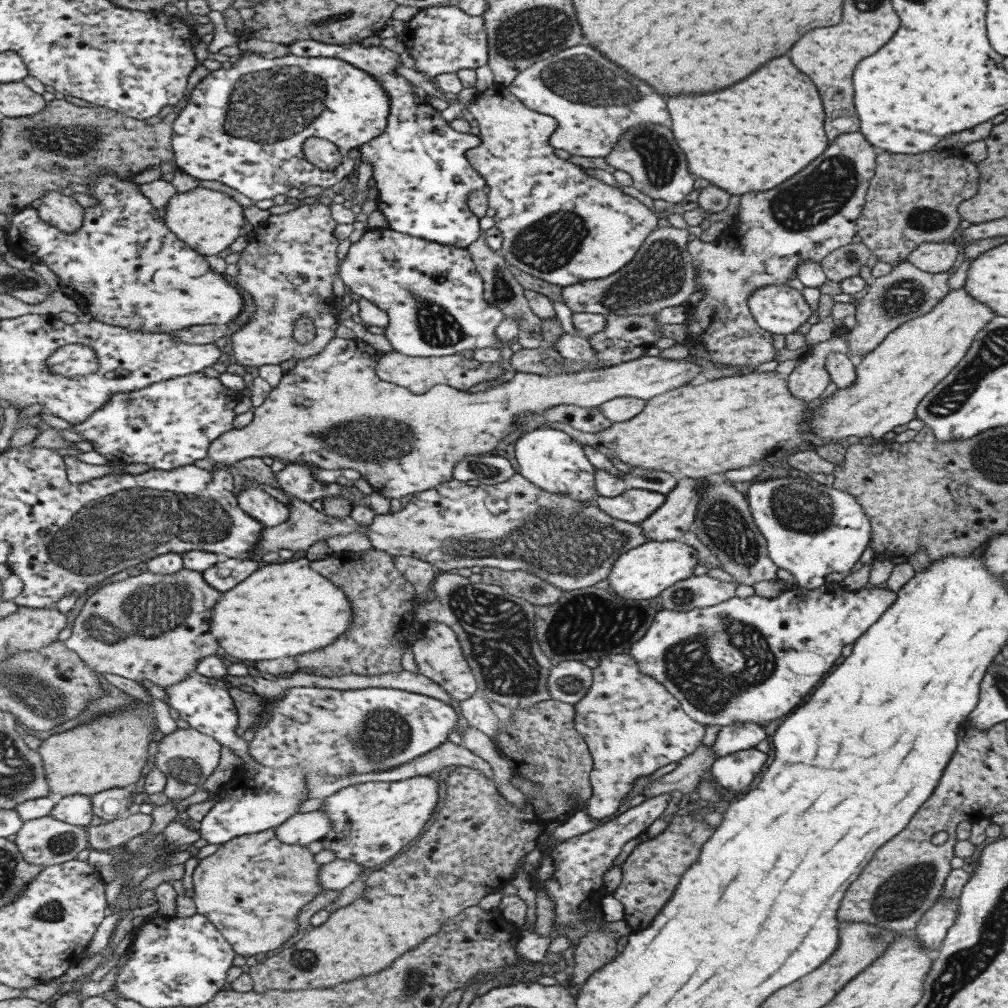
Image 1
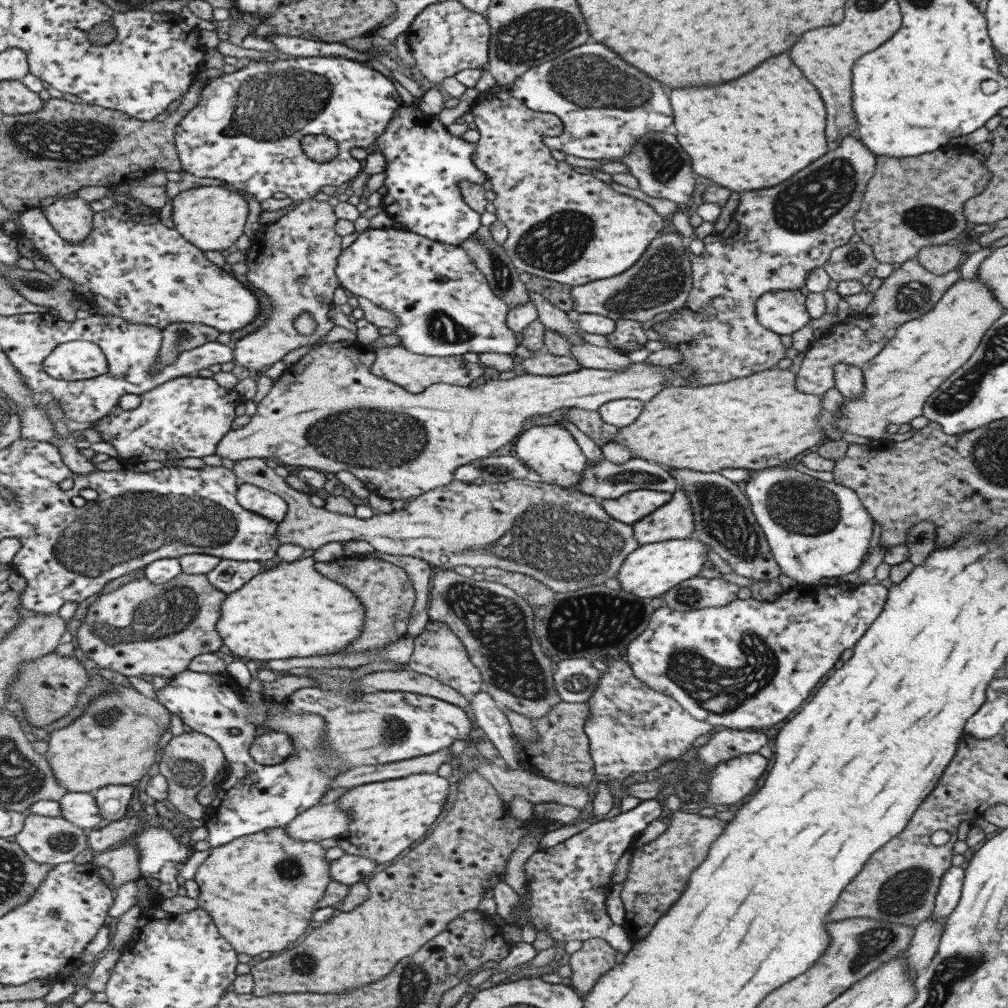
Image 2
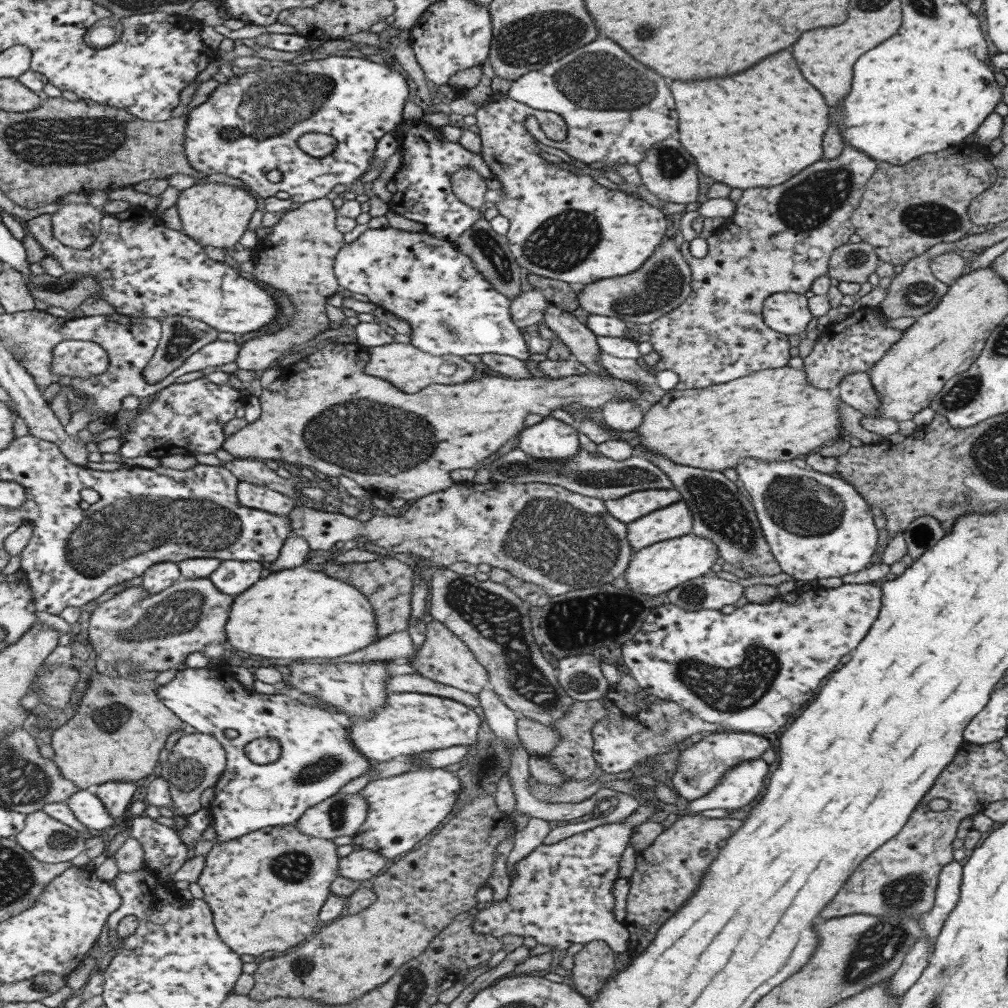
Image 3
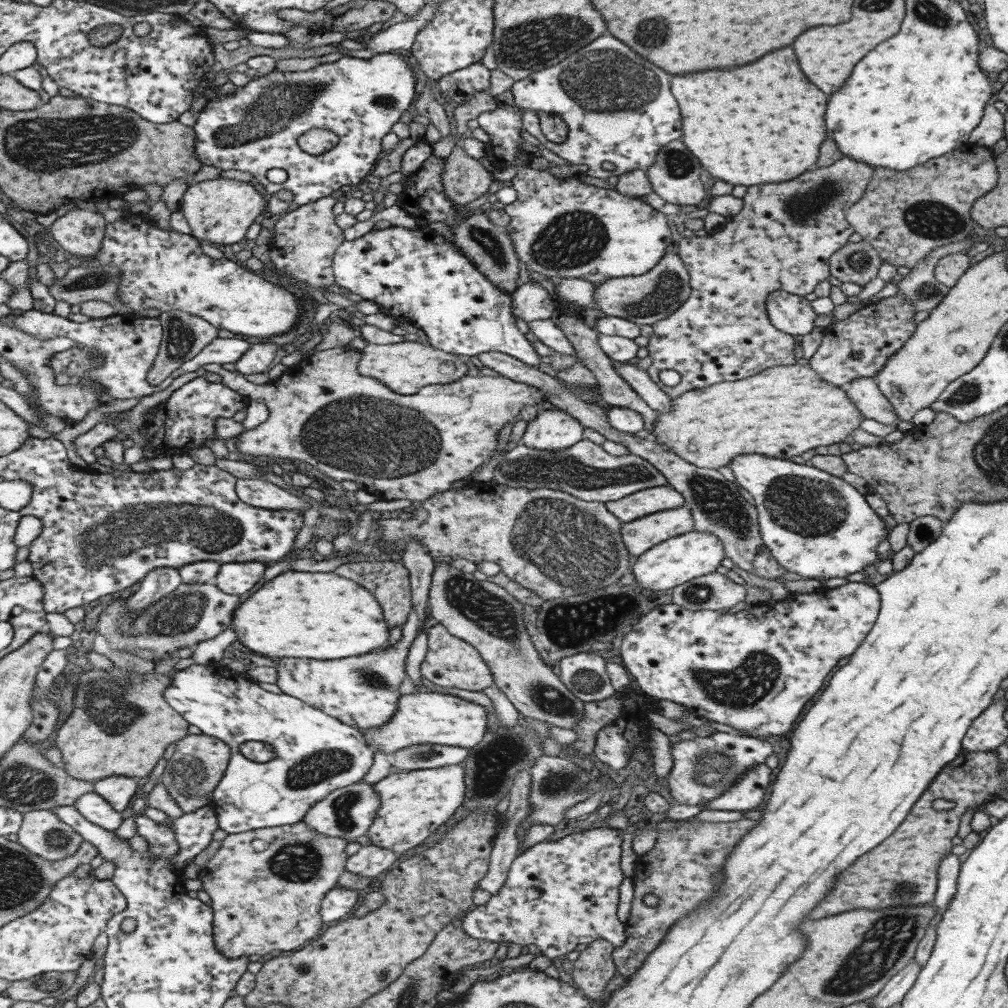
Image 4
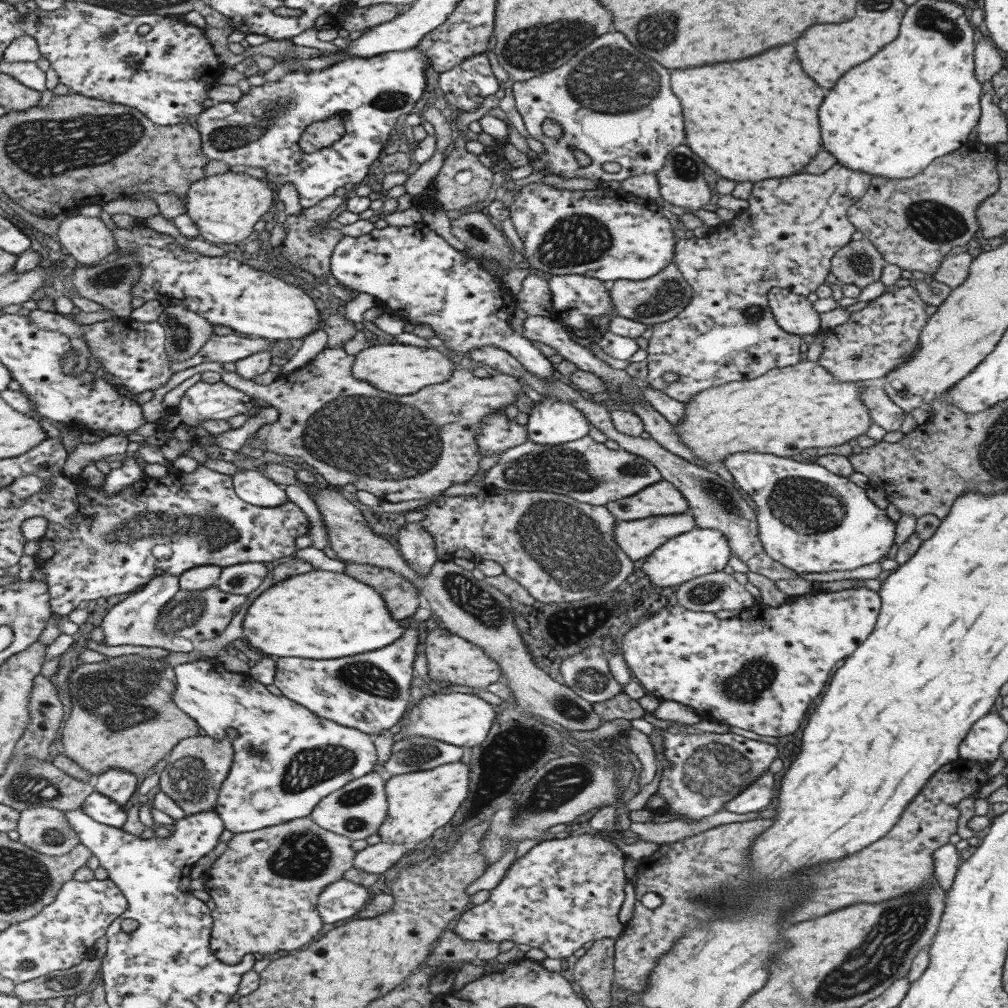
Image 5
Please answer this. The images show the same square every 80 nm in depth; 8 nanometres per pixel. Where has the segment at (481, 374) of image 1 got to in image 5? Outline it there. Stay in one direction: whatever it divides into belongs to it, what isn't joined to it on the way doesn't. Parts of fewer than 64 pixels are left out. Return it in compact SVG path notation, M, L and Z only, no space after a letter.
M379 341L354 356L353 375L375 389L397 396L410 395L430 384L447 380L459 365L432 347Z

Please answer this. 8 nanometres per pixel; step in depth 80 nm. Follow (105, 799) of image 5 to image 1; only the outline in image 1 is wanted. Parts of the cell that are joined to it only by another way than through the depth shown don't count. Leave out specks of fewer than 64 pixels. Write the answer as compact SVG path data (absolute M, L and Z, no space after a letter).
M81 794L57 799L50 816L85 828L88 828L88 824L91 824L93 818L97 817L94 813L91 796Z

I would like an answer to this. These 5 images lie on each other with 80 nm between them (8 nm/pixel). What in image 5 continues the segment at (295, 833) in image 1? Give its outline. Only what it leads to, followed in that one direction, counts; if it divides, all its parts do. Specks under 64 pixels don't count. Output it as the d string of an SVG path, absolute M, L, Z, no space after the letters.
M371 772L369 775L351 780L346 787L340 788L323 799L310 815L311 819L321 828L346 836L351 841L365 839L370 834L375 834L377 827L383 824L387 816L384 778L382 772Z

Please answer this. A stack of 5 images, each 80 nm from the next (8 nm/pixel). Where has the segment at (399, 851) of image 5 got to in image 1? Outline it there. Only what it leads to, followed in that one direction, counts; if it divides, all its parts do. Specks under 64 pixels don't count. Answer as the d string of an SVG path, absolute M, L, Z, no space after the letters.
M335 859L322 866L319 878L323 890L343 890L363 872L365 866L350 860Z

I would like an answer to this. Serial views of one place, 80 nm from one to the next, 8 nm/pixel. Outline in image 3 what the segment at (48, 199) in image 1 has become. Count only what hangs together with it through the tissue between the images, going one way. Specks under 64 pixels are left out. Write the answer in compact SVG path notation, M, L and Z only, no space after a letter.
M65 204L52 214L53 233L68 247L85 250L101 234L103 217L90 204Z

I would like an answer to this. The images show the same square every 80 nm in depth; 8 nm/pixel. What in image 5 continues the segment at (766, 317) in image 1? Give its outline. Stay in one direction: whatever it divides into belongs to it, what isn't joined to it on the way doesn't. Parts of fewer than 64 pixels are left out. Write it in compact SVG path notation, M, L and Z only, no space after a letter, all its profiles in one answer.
M779 287L770 288L766 294L770 313L781 331L790 336L812 337L819 332L819 315L806 297Z

